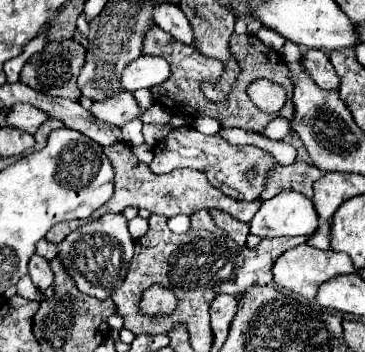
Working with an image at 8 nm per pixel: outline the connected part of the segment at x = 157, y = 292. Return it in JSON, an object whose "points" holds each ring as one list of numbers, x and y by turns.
{"points":[[149,287,143,293,141,299,141,309,149,315,169,315,175,309,175,295,171,295,171,291,163,291,163,287]]}

